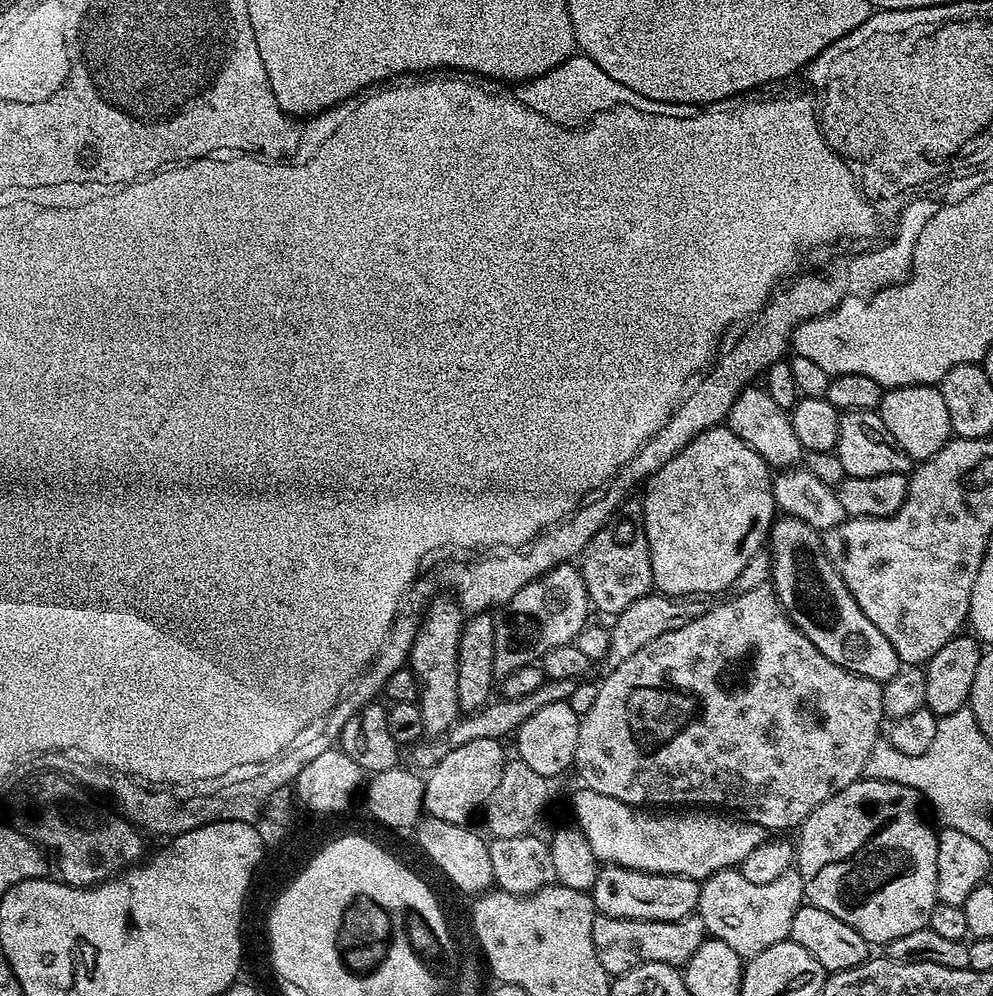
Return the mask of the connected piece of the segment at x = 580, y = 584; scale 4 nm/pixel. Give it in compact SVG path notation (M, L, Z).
M575 563L559 564L546 574L534 578L534 582L522 586L522 590L518 590L518 594L514 594L514 598L508 600L503 612L504 617L499 617L494 634L493 670L495 675L500 678L508 676L514 670L527 664L543 661L545 654L554 650L554 646L571 644L575 641L577 634L590 620L590 616L588 616L590 605L584 575L580 573L579 567Z

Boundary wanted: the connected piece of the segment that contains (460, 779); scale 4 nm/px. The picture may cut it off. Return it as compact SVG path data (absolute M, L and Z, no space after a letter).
M478 738L478 742L466 742L466 746L458 746L450 750L427 773L424 780L424 811L434 818L442 818L442 822L454 822L455 824L468 824L471 816L483 809L485 802L494 794L498 787L498 781L502 779L502 770L506 763L504 756L505 745L498 740L490 738Z

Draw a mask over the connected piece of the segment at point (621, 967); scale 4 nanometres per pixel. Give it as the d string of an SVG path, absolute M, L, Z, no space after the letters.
M599 914L592 917L594 954L598 962L602 962L602 970L606 970L612 978L625 976L643 964L665 964L671 968L683 969L705 938L704 923L698 914L678 918L674 922L623 920Z

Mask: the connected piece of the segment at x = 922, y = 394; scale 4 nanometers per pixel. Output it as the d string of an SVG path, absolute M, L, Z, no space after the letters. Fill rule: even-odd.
M931 384L887 389L878 411L882 422L886 422L886 430L890 430L894 442L898 442L898 446L906 450L906 454L913 462L930 459L953 439L950 411L946 408L946 401L939 387Z

